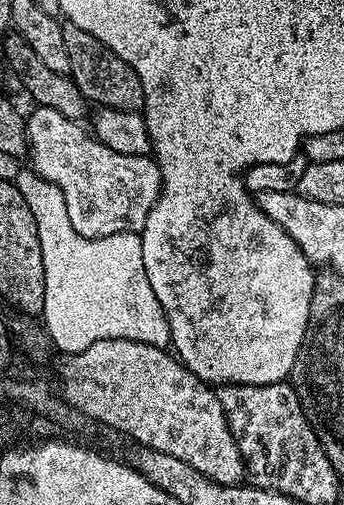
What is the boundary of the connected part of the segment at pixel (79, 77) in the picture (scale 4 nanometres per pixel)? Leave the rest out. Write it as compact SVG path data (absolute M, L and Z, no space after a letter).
M63 23L65 33L65 49L69 53L70 77L77 89L87 99L88 104L99 107L112 107L122 111L139 111L143 105L143 90L137 73L113 49L101 45L93 33L85 33L85 29L77 29L77 25Z

